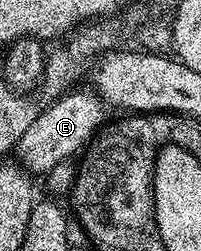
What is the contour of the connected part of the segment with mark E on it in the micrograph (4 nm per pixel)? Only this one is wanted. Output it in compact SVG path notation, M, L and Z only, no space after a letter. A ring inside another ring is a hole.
M67 91L61 97L51 100L50 105L39 112L38 117L20 135L16 146L16 161L31 175L45 175L56 167L56 163L69 161L75 155L81 154L94 139L94 134L102 128L107 120L107 106L101 97L93 91L74 93ZM75 153L75 155L73 154Z

